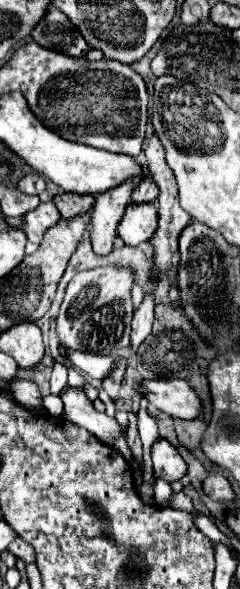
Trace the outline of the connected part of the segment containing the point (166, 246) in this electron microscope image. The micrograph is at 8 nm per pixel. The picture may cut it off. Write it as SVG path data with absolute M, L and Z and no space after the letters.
M152 136L150 144L146 146L144 156L146 156L146 162L148 162L150 176L154 178L154 182L158 184L158 190L160 190L160 194L158 194L158 198L156 198L156 206L158 206L158 212L160 212L160 224L158 224L156 236L150 240L150 244L154 246L154 268L156 268L158 272L166 272L168 268L174 266L174 254L178 252L178 238L180 238L182 230L190 224L192 216L188 216L188 214L180 208L176 178L172 176L172 170L168 168L166 160L164 160L164 148L160 148L160 140L156 140L156 136Z

